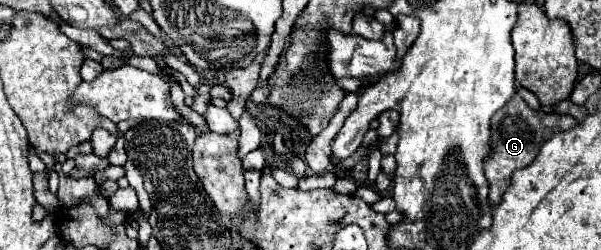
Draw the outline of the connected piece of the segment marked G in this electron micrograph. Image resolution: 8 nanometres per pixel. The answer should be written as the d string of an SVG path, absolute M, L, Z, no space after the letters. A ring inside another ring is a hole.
M518 93L500 111L496 111L492 117L494 153L484 163L484 173L488 179L488 187L490 187L490 195L488 195L490 203L498 205L502 201L502 195L506 193L506 189L510 185L512 173L516 169L524 169L526 165L530 165L534 161L534 157L538 155L536 149L540 149L544 145L544 141L548 141L556 131L566 131L566 129L572 129L574 125L578 125L578 121L570 115L544 113L544 111L530 109Z

